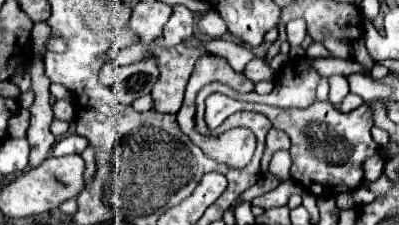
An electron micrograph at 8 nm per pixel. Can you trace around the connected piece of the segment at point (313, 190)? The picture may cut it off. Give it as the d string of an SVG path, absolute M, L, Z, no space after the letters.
M211 94L207 98L207 110L205 110L205 122L209 130L215 130L217 126L223 124L223 120L227 120L231 114L241 112L241 110L253 110L253 112L261 112L265 114L271 122L273 128L287 132L287 136L291 138L291 156L293 156L293 180L309 194L321 196L321 194L329 194L329 196L337 196L341 192L353 192L361 186L363 182L363 164L367 158L375 156L379 152L377 142L371 138L371 108L369 102L363 102L357 110L349 112L349 114L341 114L333 104L329 102L313 102L309 108L275 108L275 106L267 106L267 104L251 104L251 102L239 102L233 98L227 98L223 94Z

